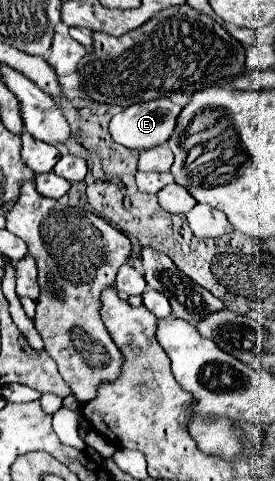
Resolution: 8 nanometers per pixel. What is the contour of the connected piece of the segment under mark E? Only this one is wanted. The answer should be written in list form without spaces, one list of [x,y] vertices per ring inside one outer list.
[[[158,98],[158,100],[150,100],[150,102],[132,104],[110,120],[110,134],[118,144],[122,144],[126,148],[134,148],[134,150],[154,148],[158,144],[164,144],[172,136],[180,110],[182,110],[182,106],[174,104],[170,98]]]

